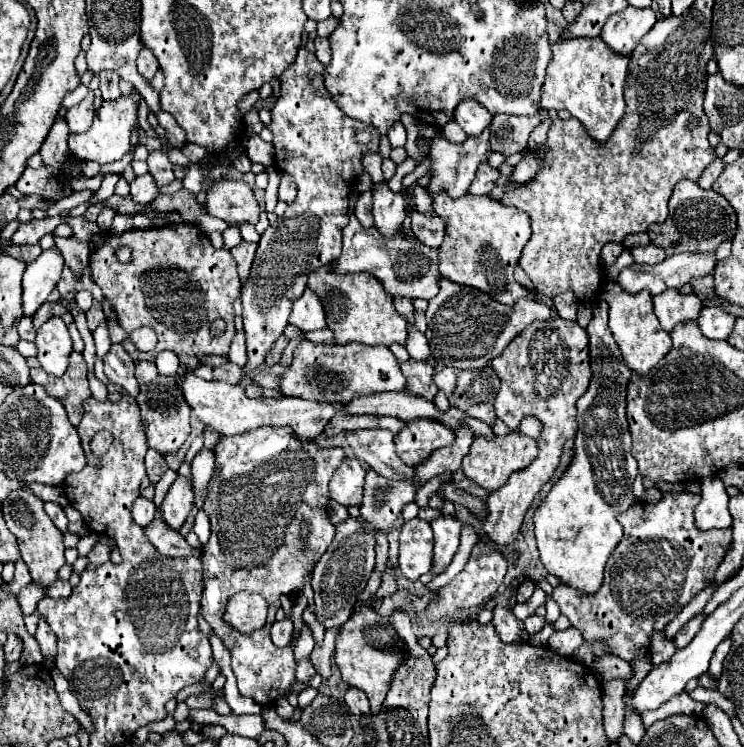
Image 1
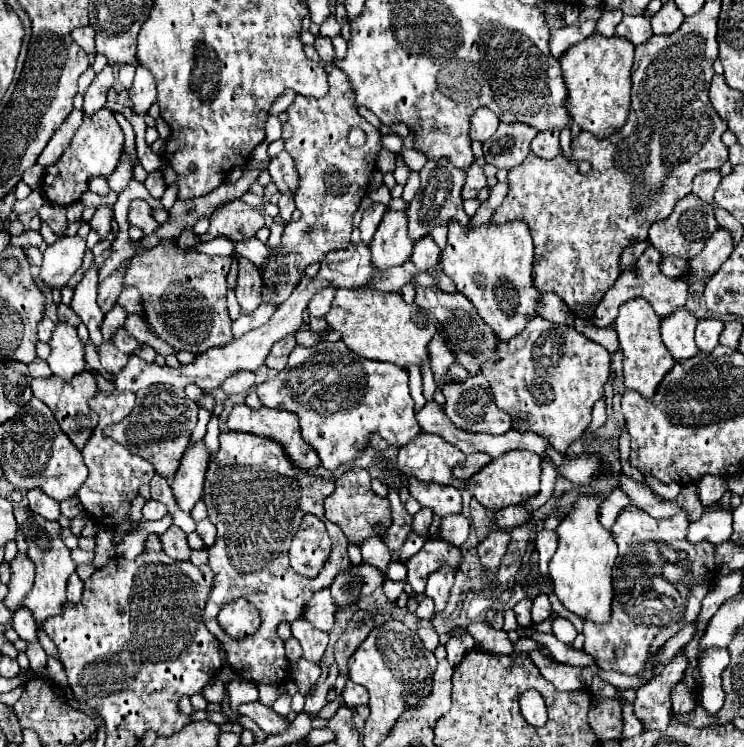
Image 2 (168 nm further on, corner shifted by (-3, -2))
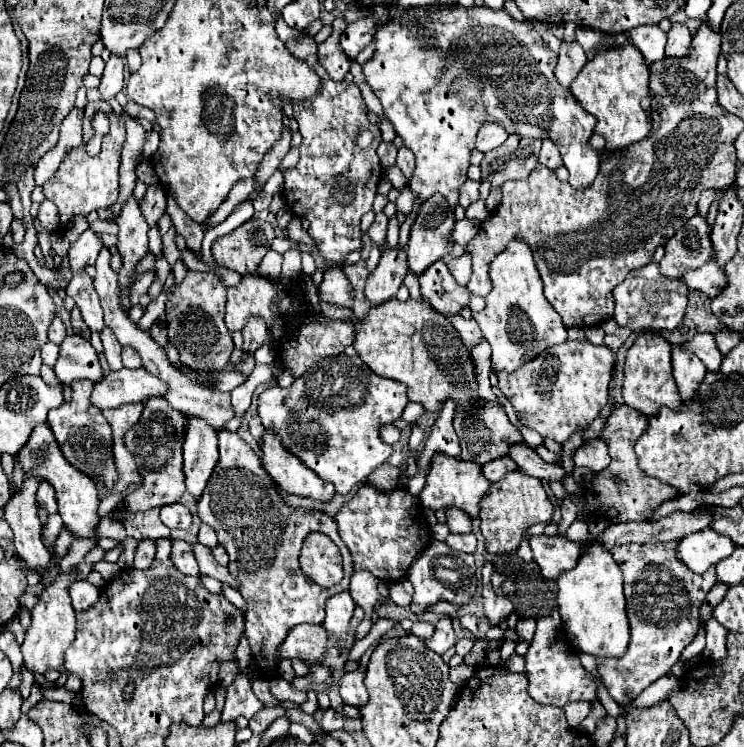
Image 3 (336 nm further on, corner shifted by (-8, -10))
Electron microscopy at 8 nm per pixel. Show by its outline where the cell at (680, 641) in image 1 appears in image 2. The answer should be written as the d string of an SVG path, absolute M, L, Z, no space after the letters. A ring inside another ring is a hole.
M685 647L677 651L677 655L665 665L661 675L655 675L651 681L647 681L633 701L635 715L643 721L645 729L657 729L665 731L671 719L671 699L669 691L673 685L677 685L689 667L689 657Z

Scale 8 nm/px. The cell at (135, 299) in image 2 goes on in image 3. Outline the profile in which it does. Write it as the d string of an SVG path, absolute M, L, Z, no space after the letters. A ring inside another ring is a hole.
M250 219L232 233L218 237L212 245L212 257L226 269L240 275L252 275L270 249L274 237L274 229L268 221Z

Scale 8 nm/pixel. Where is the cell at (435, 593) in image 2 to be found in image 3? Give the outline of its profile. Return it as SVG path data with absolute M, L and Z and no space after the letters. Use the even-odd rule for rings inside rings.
M442 617L438 623L436 623L436 629L434 629L434 635L430 639L422 639L426 643L426 647L430 647L434 653L442 655L446 653L450 647L454 647L456 643L456 637L454 637L454 629L452 629L452 621L450 617Z

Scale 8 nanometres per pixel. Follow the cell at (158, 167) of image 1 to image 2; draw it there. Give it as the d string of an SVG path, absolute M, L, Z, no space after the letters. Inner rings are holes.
M151 171L149 177L145 179L145 187L151 193L151 197L161 199L161 195L165 193L165 181L163 181L163 173L161 171Z

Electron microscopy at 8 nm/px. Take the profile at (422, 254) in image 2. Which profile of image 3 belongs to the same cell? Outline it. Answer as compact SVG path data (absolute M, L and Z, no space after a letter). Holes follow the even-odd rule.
M444 261L434 263L430 271L424 271L420 275L420 293L422 299L442 315L460 315L472 297L468 289L460 289Z

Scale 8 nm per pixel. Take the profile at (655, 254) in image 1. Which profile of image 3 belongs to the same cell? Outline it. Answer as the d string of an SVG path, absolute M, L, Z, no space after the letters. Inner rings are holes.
M708 261L700 269L686 271L682 281L688 285L688 289L696 289L706 293L708 297L716 297L722 293L722 287L726 287L726 273L722 267L718 267L718 263Z

